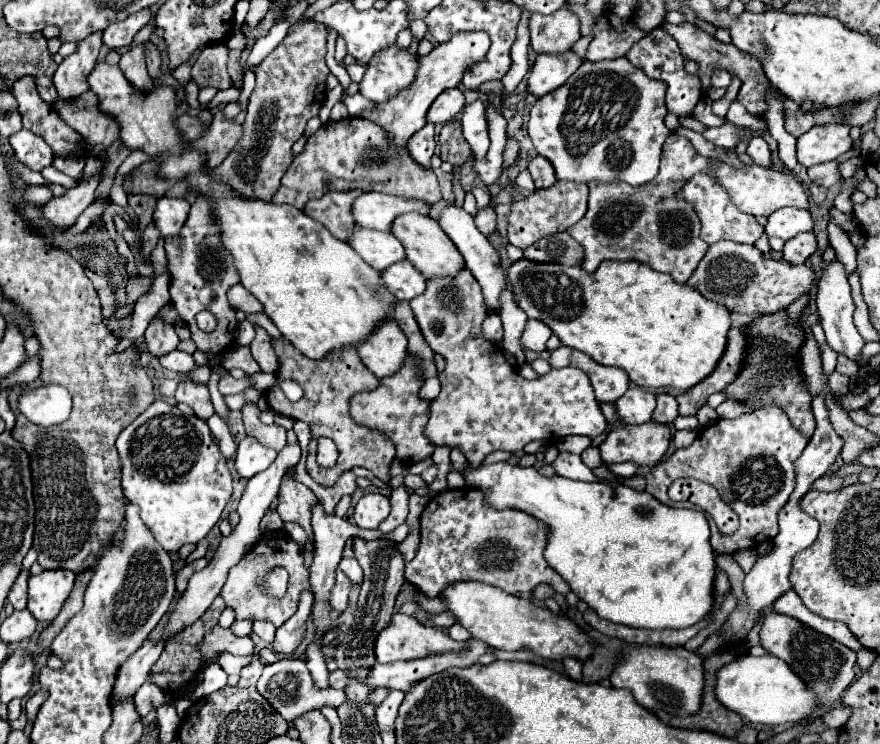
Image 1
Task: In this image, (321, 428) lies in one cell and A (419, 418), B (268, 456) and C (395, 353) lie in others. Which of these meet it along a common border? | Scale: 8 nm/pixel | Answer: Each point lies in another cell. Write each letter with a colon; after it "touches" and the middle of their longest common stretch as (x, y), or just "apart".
A: touches (367, 425)
B: apart
C: touches (366, 365)

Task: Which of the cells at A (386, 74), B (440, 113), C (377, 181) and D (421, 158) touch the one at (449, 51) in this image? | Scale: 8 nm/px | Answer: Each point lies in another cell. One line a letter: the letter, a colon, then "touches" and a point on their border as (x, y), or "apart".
A: touches (403, 87)
B: touches (435, 99)
C: touches (383, 130)
D: touches (414, 133)

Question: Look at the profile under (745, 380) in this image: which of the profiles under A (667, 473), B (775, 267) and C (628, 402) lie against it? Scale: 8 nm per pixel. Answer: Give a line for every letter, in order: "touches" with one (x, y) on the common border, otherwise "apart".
A: touches (786, 415)
B: touches (774, 312)
C: apart

